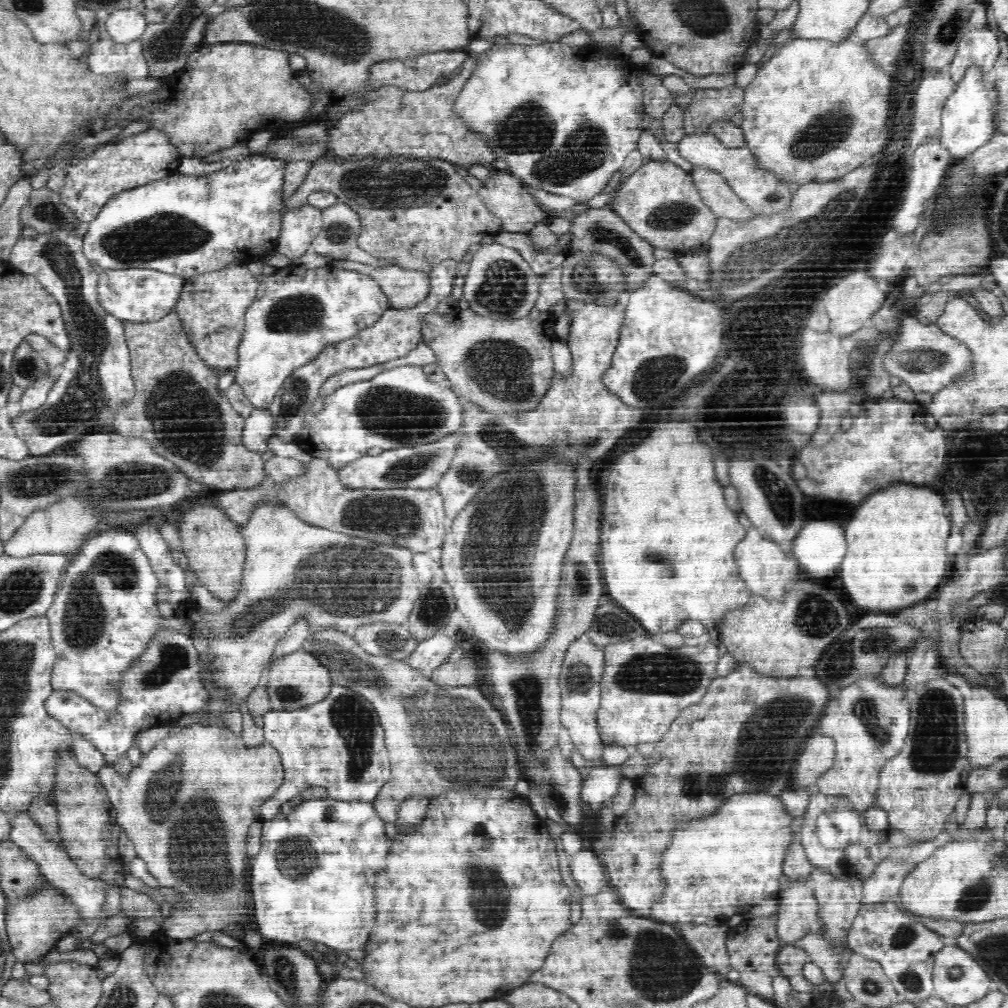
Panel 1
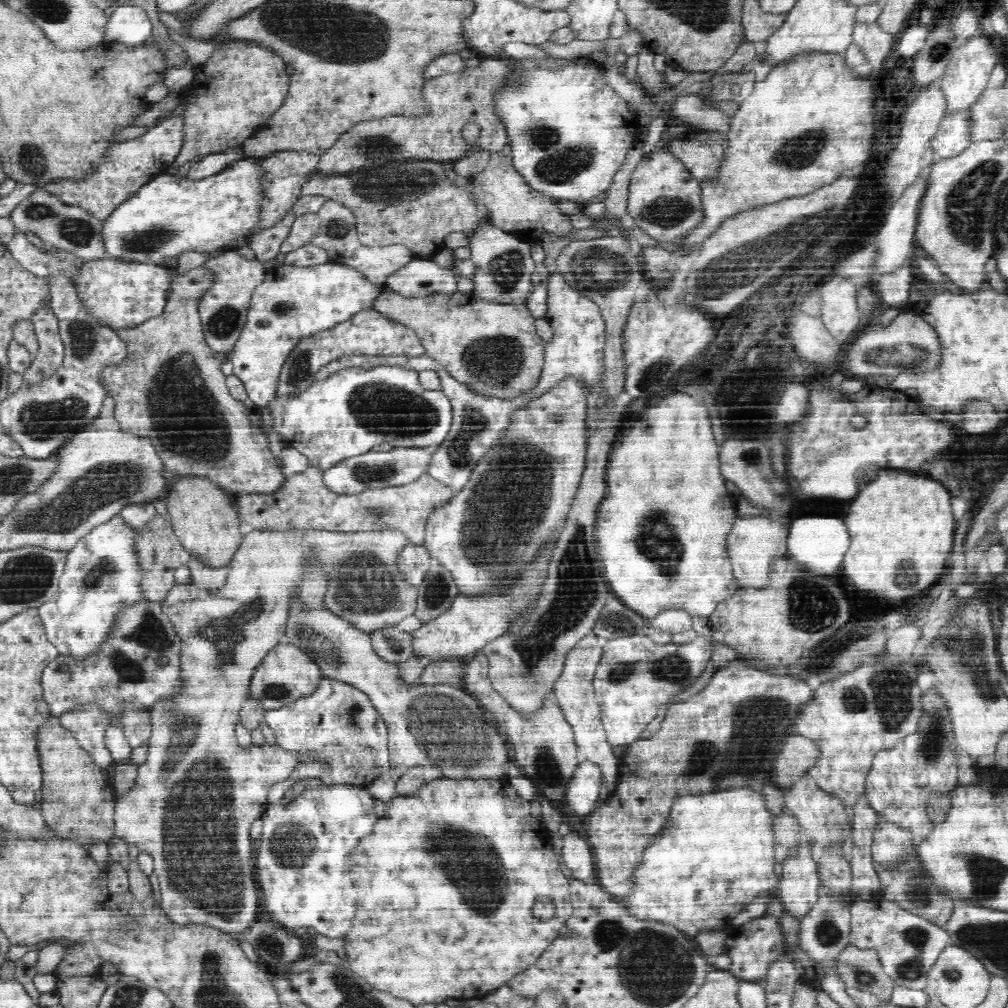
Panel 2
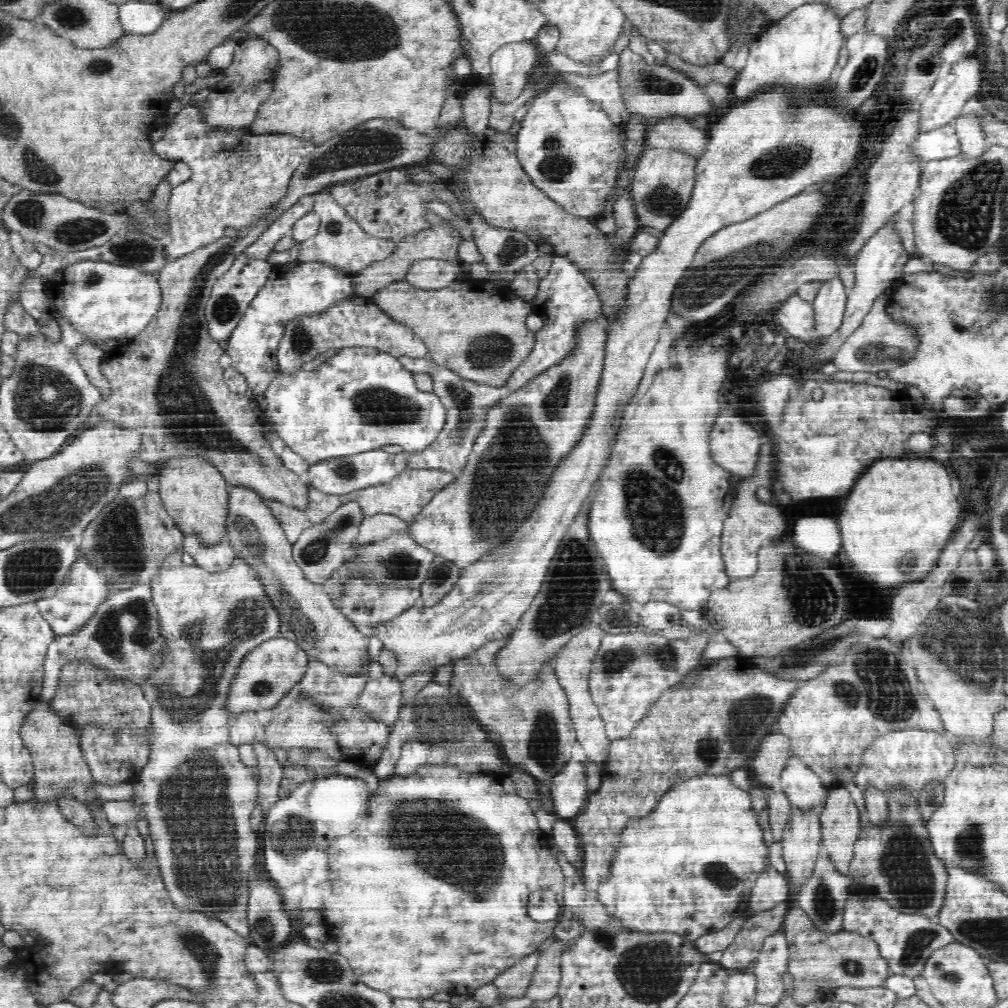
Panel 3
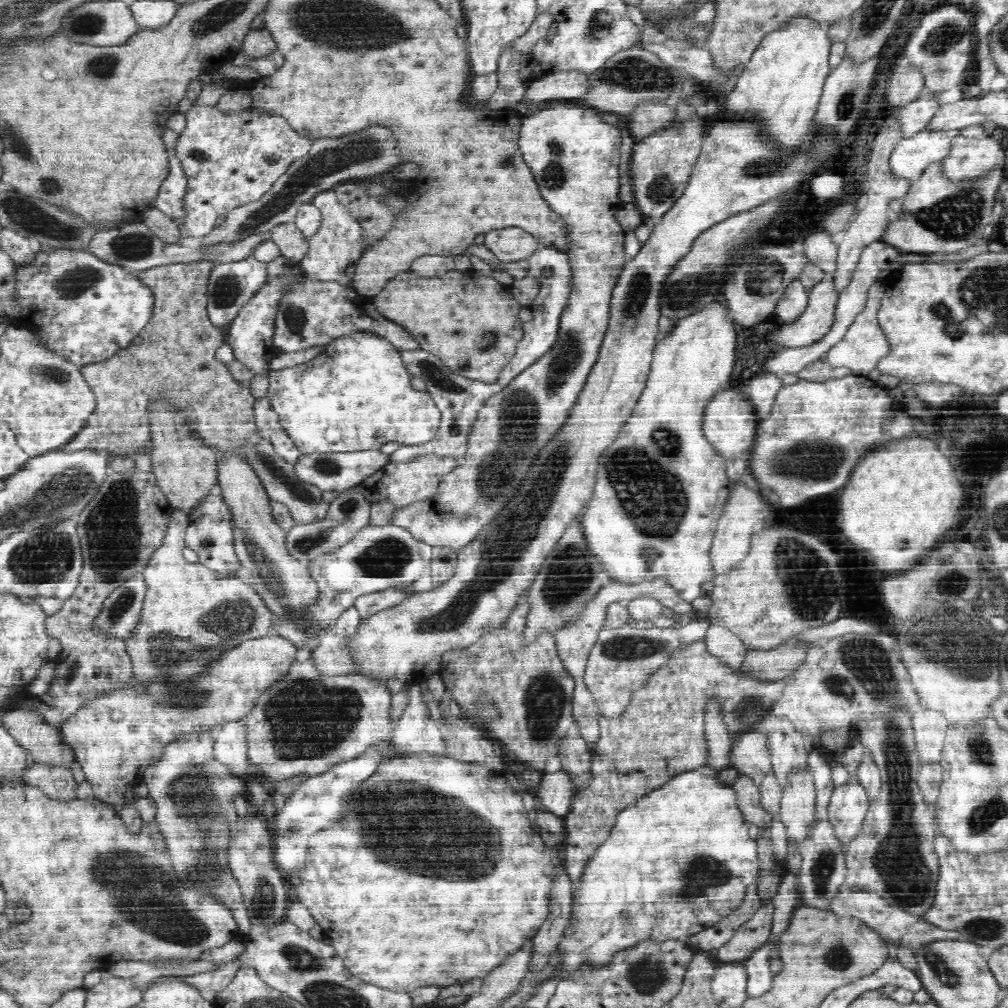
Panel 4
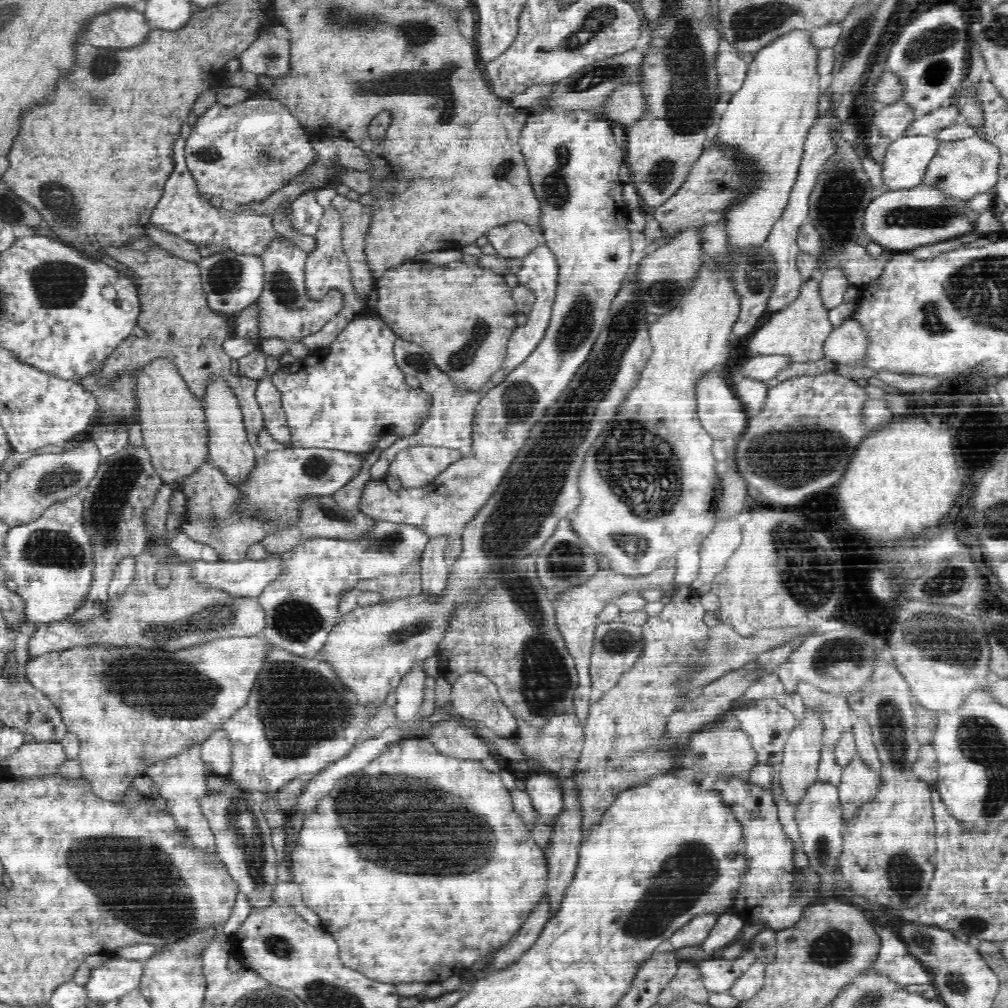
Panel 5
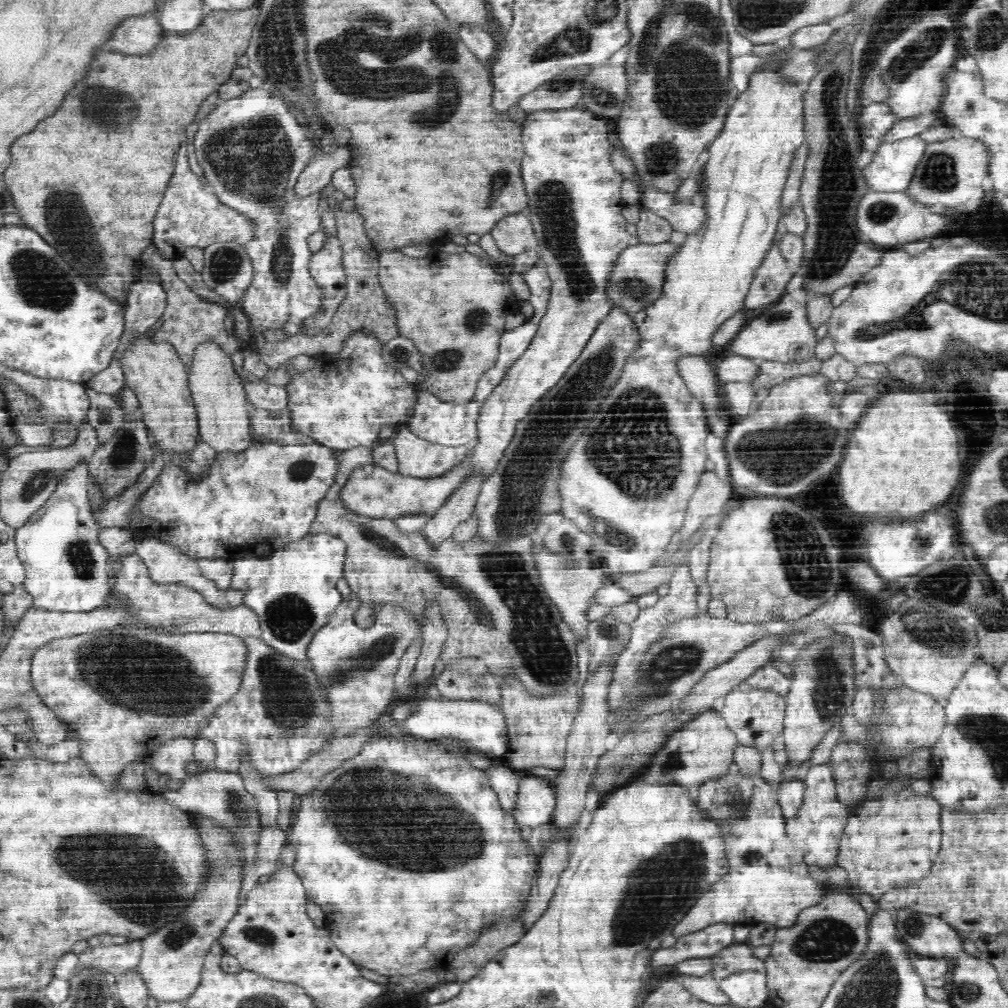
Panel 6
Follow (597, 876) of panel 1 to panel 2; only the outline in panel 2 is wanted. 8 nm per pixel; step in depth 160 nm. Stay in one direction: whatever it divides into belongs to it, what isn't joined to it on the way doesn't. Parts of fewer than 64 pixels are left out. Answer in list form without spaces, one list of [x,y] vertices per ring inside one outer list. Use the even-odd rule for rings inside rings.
[[[569,833],[564,836],[564,848],[562,848],[562,858],[570,871],[572,877],[584,883],[598,885],[595,878],[594,858],[590,853],[590,845],[583,836],[576,833]]]

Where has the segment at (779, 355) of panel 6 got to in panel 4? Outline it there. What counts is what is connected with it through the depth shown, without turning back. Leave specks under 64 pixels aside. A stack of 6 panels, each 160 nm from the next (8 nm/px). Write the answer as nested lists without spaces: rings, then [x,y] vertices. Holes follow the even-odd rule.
[[[825,273],[822,280],[811,287],[806,310],[794,322],[784,324],[778,330],[776,342],[791,349],[820,341],[833,325],[838,296],[833,275]]]

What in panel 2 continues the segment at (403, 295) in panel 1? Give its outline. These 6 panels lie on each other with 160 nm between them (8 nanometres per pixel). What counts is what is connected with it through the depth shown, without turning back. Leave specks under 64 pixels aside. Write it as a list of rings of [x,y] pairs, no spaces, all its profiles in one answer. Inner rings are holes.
[[[413,258],[386,277],[384,286],[406,298],[424,298],[430,294],[454,294],[458,279],[453,267],[440,268],[432,259]]]

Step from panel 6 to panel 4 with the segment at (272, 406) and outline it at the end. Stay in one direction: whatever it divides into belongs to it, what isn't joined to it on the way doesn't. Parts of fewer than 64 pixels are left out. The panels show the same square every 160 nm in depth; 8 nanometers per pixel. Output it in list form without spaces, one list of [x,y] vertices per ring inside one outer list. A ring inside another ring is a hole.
[[[268,398],[258,399],[253,407],[255,422],[259,428],[259,434],[266,443],[269,443],[276,454],[285,458],[286,462],[294,465],[301,456],[300,450],[294,445],[294,441],[286,435],[286,430],[279,423],[278,414],[272,410]]]

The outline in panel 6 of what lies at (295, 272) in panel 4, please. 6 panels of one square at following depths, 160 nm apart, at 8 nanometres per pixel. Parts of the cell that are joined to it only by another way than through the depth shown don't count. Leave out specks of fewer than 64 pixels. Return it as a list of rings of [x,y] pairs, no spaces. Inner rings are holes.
[[[262,87],[250,88],[238,98],[219,99],[215,108],[198,123],[193,144],[208,190],[254,224],[254,234],[245,244],[254,267],[254,276],[241,301],[251,329],[263,333],[272,328],[281,330],[288,320],[301,326],[302,321],[312,318],[322,308],[322,289],[318,288],[309,273],[309,260],[313,252],[307,243],[307,238],[322,228],[319,202],[322,194],[312,193],[302,197],[295,193],[295,184],[310,162],[311,154],[314,154],[314,143],[306,138],[304,127],[290,113],[286,102],[270,96],[266,87]]]

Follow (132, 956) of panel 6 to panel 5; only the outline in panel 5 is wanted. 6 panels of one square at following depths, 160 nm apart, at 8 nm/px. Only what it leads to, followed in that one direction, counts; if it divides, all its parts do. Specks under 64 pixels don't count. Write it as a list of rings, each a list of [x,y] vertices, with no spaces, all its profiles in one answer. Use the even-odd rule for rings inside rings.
[[[108,955],[108,960],[101,967],[90,970],[90,980],[84,987],[87,1000],[99,1006],[120,1001],[139,989],[143,970],[143,961]]]

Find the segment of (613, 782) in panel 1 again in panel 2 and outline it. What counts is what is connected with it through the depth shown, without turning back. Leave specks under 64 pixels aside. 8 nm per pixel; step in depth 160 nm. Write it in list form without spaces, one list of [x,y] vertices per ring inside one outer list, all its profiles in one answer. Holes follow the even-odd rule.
[[[582,762],[576,766],[565,796],[576,815],[584,816],[594,810],[601,784],[602,774],[596,763]]]

